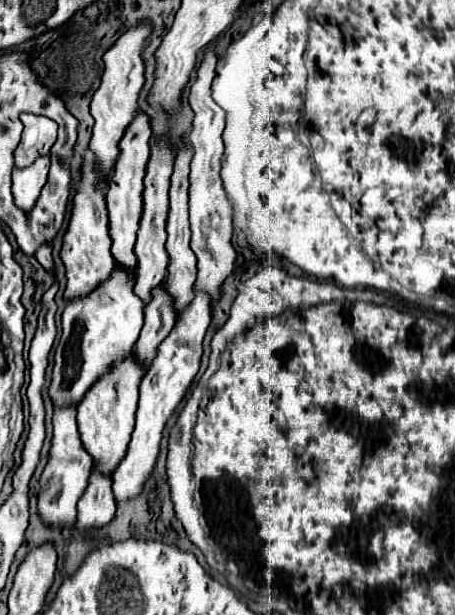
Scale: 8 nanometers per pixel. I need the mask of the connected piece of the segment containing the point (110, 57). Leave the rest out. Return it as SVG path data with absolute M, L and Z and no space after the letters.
M144 18L136 26L126 30L102 58L104 60L102 84L94 92L92 104L90 104L90 112L96 120L92 140L90 140L90 150L94 152L94 158L98 160L98 166L106 176L110 176L114 162L118 158L118 152L120 152L118 142L124 136L126 126L134 120L136 110L138 110L136 100L138 100L138 94L146 82L146 78L144 78L146 62L142 58L142 52L144 52L144 46L148 44L150 36L152 36L152 22L148 22L148 18Z

